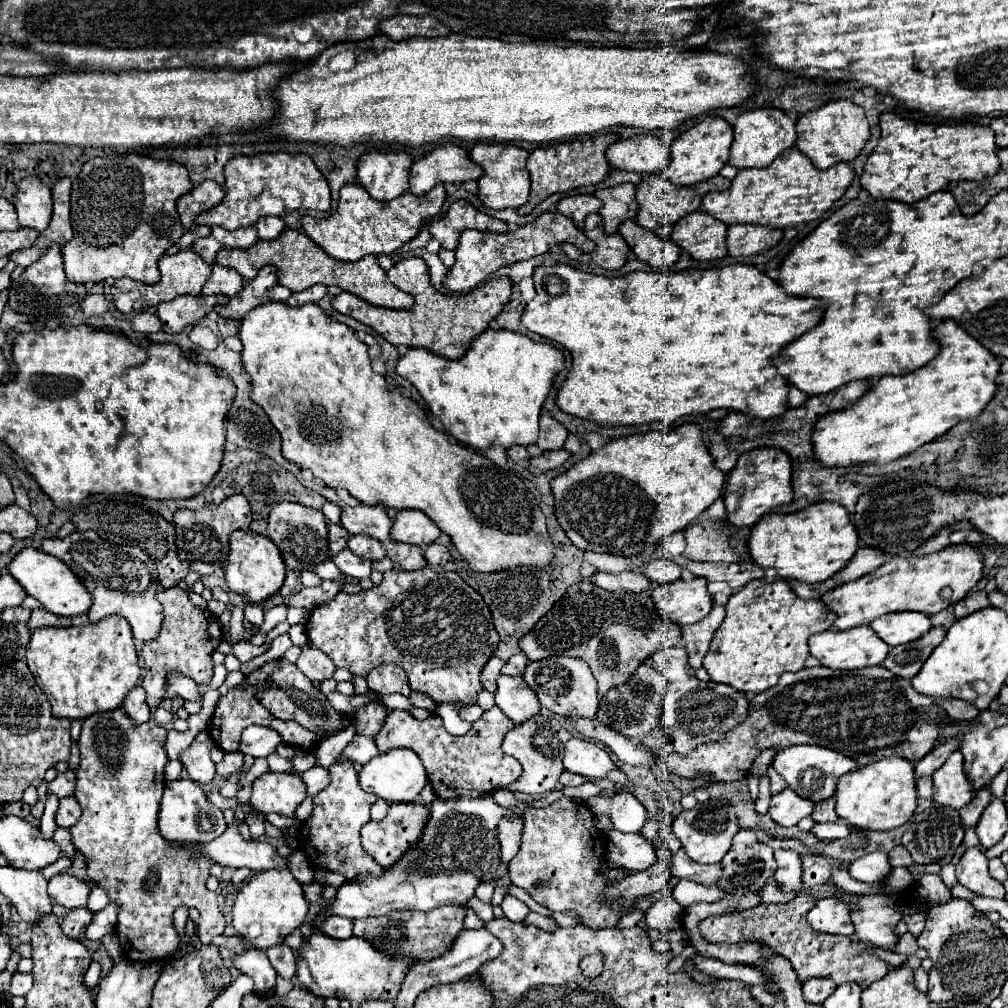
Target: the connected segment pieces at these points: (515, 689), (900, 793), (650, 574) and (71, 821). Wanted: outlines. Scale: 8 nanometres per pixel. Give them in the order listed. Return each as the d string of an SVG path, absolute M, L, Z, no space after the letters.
M498 677L496 705L516 723L524 723L540 713L540 701L536 693L526 685L522 677Z
M890 757L842 775L836 789L836 813L862 831L890 831L904 825L916 811L916 775L910 761Z
M656 559L646 565L644 575L654 583L654 587L660 587L660 585L668 585L672 581L678 581L682 575L682 567L676 565L674 561L668 561L668 559Z
M74 797L60 799L60 807L58 807L58 813L56 813L58 827L70 829L72 825L76 825L80 815L82 815L82 809L80 809L80 805L78 805L78 801Z

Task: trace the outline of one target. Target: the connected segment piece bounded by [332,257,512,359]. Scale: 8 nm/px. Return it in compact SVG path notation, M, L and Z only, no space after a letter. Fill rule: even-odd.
M410 257L404 261L398 261L392 269L386 271L388 279L394 281L394 285L414 297L414 305L408 310L394 310L378 307L366 303L364 299L350 295L342 291L334 297L332 307L338 313L350 315L356 321L372 327L378 335L382 335L392 345L406 345L406 347L422 347L428 349L440 357L446 359L458 359L466 353L470 341L478 337L482 331L488 329L488 323L496 317L496 313L502 311L502 307L510 301L512 293L512 281L508 277L490 279L488 283L462 293L462 295L444 295L436 291L428 279L428 267L424 259Z

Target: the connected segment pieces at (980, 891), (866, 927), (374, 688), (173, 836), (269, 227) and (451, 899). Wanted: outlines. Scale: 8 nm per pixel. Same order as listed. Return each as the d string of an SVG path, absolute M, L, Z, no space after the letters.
M972 847L962 855L960 863L956 865L956 877L958 883L974 891L976 895L994 899L1004 899L1006 895L1004 885L988 875L988 859L978 847Z
M838 891L834 897L844 897L844 901L852 907L852 921L858 935L856 939L894 951L898 943L896 925L902 919L904 909L898 901L890 899L886 893L860 897Z
M394 663L380 665L366 677L366 681L368 681L368 689L380 697L390 695L390 693L402 693L404 697L408 697L412 693L408 687L404 669Z
M178 779L168 781L164 787L158 813L158 829L160 835L172 843L204 843L220 837L226 829L226 821L222 811L206 799L206 793L200 789L198 783L190 779Z
M260 217L260 221L256 221L254 227L256 227L260 239L272 241L284 231L286 225L284 225L284 221L280 217Z
M490 795L476 799L460 797L454 801L434 799L430 807L430 821L420 843L398 859L392 869L386 869L382 877L368 875L360 881L340 885L334 901L328 903L326 911L314 919L312 927L320 929L324 917L330 915L362 919L382 917L396 909L430 911L442 905L464 905L492 865L498 821L506 817L508 811L496 805Z

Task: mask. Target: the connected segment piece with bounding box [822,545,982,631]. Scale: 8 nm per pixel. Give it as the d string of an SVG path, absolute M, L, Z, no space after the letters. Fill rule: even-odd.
M950 545L944 551L924 557L894 557L876 571L844 583L832 593L824 593L822 601L838 615L834 627L846 631L860 625L870 625L876 617L894 611L920 611L934 615L962 601L968 591L982 579L982 555L972 545Z

